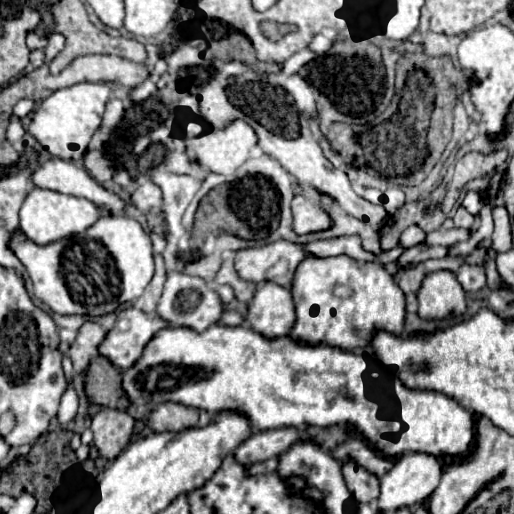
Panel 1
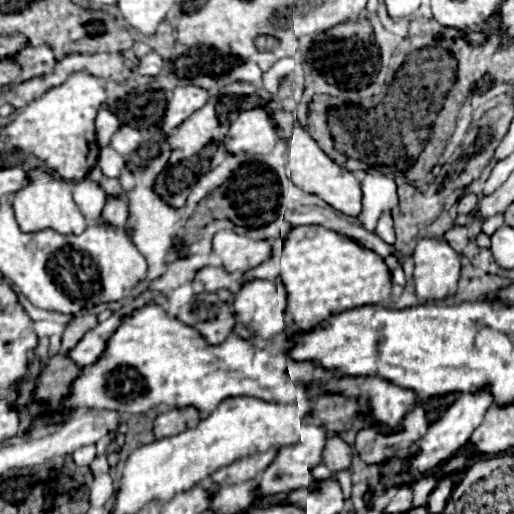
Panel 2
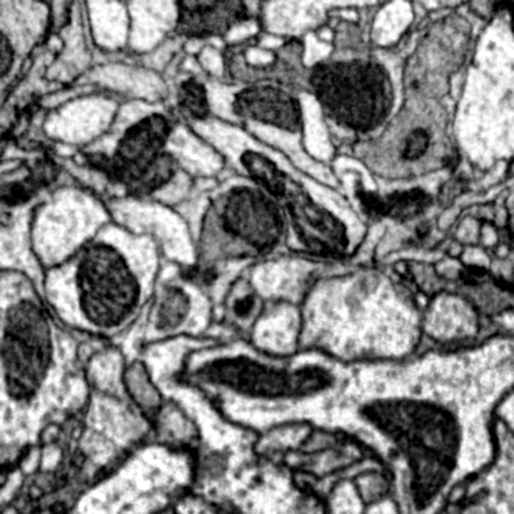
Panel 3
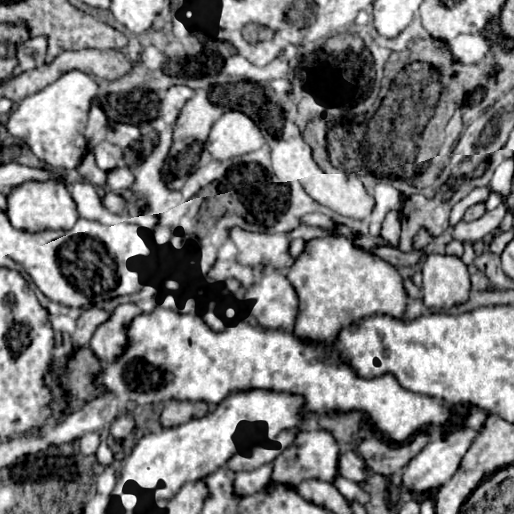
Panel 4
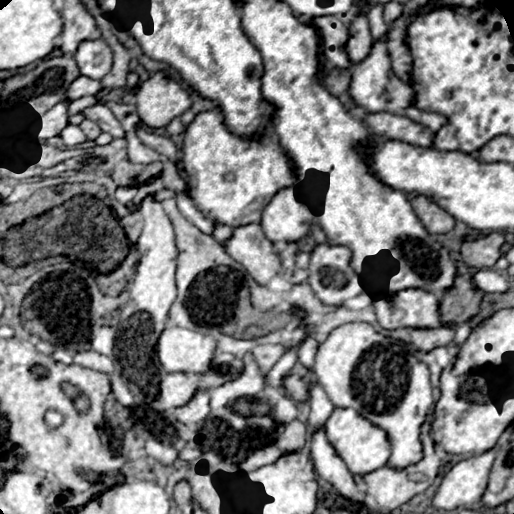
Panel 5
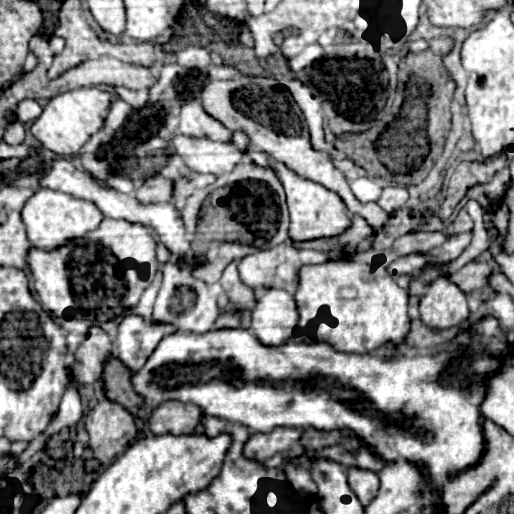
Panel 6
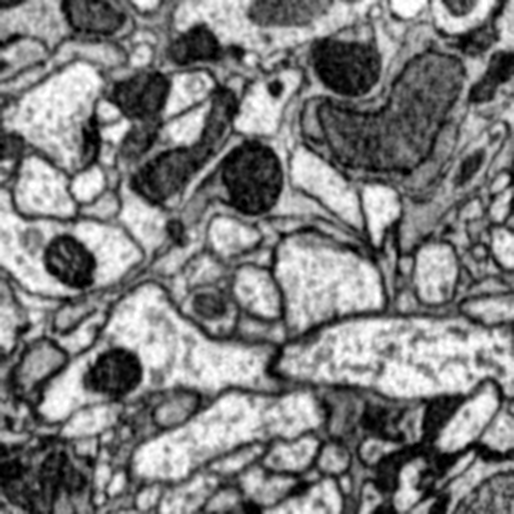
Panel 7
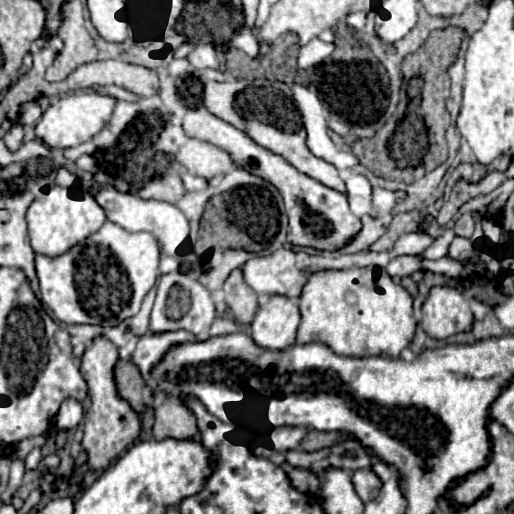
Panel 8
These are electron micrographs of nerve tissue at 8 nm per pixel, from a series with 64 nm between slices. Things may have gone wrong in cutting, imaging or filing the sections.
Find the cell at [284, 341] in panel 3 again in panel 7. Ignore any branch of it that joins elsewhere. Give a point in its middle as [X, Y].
[254, 288]

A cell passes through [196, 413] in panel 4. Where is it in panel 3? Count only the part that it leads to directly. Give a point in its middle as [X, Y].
[173, 428]

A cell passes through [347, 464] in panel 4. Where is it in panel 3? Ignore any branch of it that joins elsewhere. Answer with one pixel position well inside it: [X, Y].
[371, 486]

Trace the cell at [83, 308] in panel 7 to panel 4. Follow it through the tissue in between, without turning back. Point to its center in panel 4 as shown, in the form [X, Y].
[92, 317]

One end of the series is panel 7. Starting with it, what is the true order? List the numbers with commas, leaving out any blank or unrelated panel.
7, 2, 4, 5, 1, 6, 8, 3

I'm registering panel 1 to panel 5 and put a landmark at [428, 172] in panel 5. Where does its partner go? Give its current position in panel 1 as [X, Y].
[208, 441]

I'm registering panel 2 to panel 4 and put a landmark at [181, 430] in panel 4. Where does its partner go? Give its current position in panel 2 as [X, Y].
[173, 441]

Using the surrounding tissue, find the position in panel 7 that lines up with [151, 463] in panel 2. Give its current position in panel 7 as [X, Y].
[151, 454]

